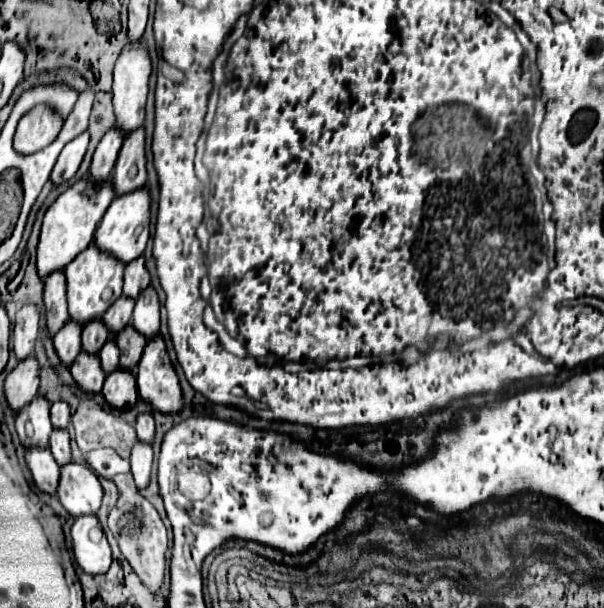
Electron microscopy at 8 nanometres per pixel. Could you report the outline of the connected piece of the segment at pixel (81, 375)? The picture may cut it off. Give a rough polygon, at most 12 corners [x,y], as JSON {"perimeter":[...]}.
{"perimeter":[[79,353],[69,371],[83,391],[101,391],[97,355]]}

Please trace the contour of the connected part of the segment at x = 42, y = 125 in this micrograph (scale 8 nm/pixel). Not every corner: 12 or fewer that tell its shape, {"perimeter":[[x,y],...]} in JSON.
{"perimeter":[[51,105],[25,113],[15,131],[15,151],[29,155],[61,131],[63,115]]}

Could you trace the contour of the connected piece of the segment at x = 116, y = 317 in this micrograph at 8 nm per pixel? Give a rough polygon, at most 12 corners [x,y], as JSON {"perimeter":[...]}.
{"perimeter":[[121,295],[103,315],[115,335],[131,323],[135,299]]}

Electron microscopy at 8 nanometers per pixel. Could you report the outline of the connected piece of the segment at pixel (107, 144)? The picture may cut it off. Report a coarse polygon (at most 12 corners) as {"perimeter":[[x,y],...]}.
{"perimeter":[[115,125],[103,135],[91,161],[91,177],[111,175],[123,135]]}

